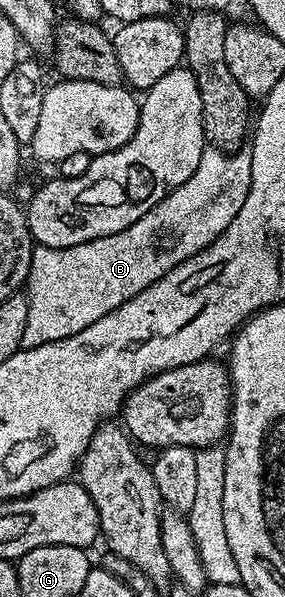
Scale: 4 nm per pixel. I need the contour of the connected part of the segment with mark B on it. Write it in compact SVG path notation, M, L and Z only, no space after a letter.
M207 147L199 159L199 167L195 167L195 175L187 179L175 191L171 191L143 219L131 223L123 231L115 235L107 235L99 239L91 239L87 243L79 243L66 249L52 249L46 245L37 245L33 250L29 278L25 280L23 292L29 300L27 311L27 327L23 330L21 348L39 347L43 343L55 343L59 339L67 339L83 327L91 327L95 319L103 319L103 315L113 313L124 301L130 301L139 291L143 291L155 279L167 275L179 263L191 261L199 251L203 251L217 237L219 227L231 223L234 213L243 207L243 199L247 199L251 187L251 155L248 151L224 153L221 149Z

